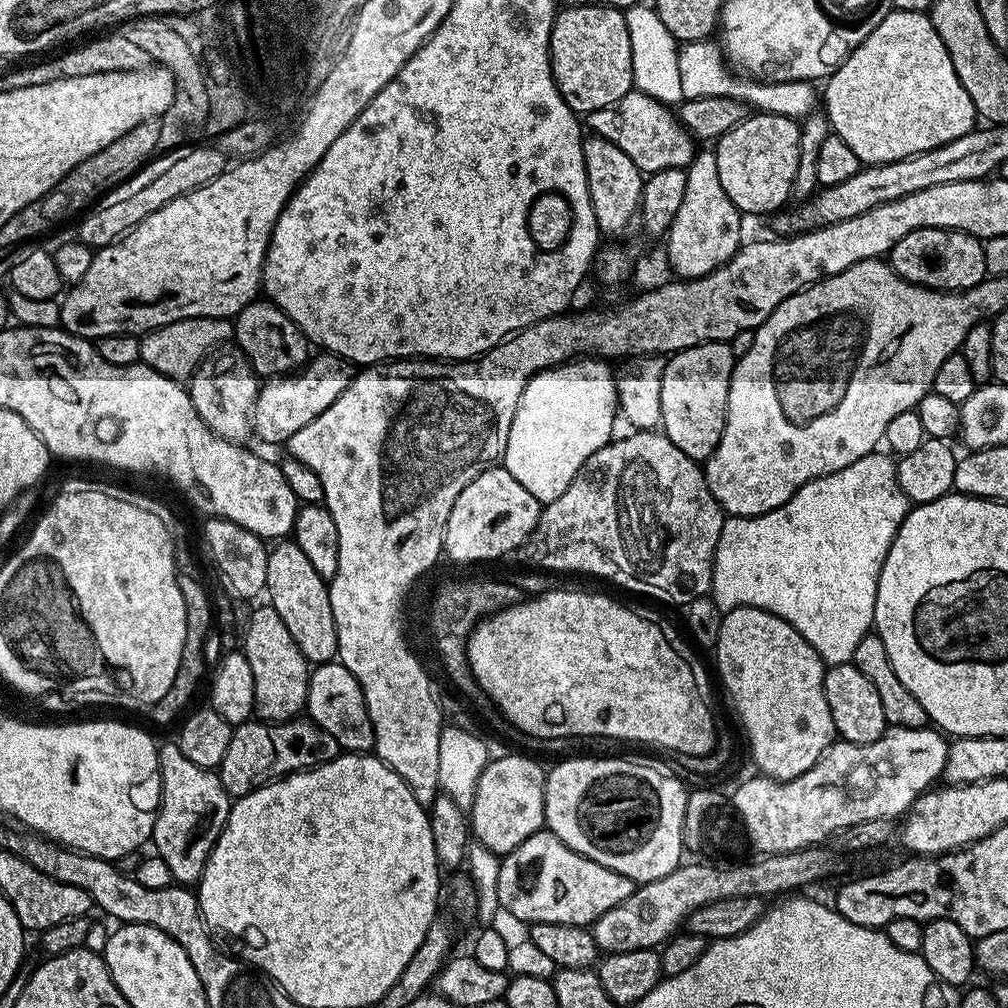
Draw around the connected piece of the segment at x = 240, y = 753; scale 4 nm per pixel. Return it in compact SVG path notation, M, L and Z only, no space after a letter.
M253 718L235 725L232 729L230 746L222 758L218 775L229 797L239 798L250 794L263 784L271 784L280 777L315 768L325 760L333 760L342 750L334 738L330 738L319 726L308 718L293 718L279 722L261 722Z

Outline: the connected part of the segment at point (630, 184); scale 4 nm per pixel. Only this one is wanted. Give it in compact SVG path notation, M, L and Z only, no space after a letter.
M595 134L589 135L584 142L584 165L586 166L586 182L590 190L590 202L594 206L594 218L597 229L608 236L616 236L624 232L637 219L640 211L640 195L644 193L645 177L640 168L614 146L614 142L606 142L606 138Z

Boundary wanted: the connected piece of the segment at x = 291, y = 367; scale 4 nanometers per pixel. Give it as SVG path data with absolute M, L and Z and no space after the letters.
M257 298L234 318L234 344L244 352L260 378L275 378L299 373L310 359L310 341L297 324L278 305Z

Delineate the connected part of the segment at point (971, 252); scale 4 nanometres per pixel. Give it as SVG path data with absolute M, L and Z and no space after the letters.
M923 228L906 234L906 238L902 238L902 242L892 248L890 263L903 280L908 280L919 288L934 288L937 292L962 292L966 288L978 286L988 276L983 243L970 234L949 228Z

